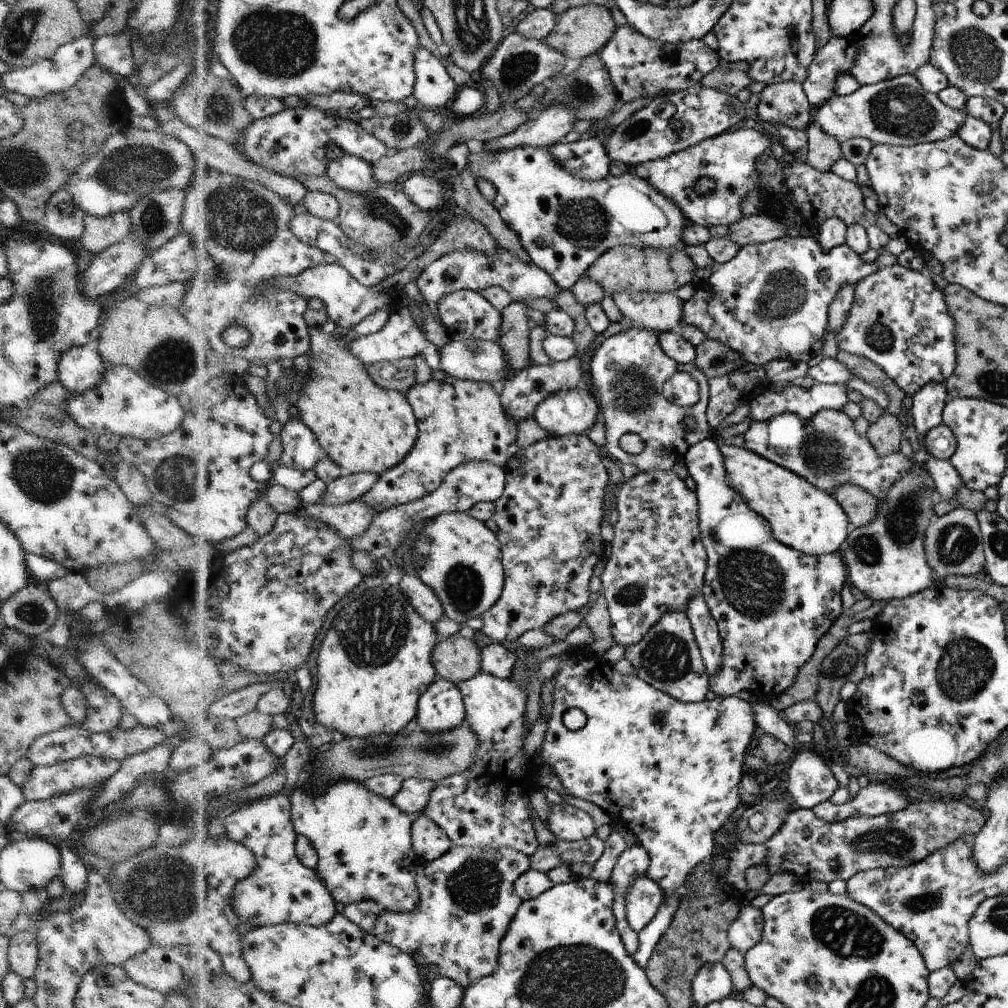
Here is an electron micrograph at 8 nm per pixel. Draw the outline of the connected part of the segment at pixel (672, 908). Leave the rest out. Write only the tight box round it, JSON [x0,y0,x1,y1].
[541,647,756,967]

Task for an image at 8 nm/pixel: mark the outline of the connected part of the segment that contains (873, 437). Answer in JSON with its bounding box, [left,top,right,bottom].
[867,412,902,455]

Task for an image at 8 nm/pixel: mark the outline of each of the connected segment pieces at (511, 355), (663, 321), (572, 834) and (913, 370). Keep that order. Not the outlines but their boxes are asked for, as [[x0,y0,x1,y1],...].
[[497,301,532,372],[612,291,684,334],[547,803,594,841],[836,264,958,396]]

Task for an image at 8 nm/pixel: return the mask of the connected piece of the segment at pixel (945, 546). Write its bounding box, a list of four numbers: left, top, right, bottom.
[926,506,986,583]

